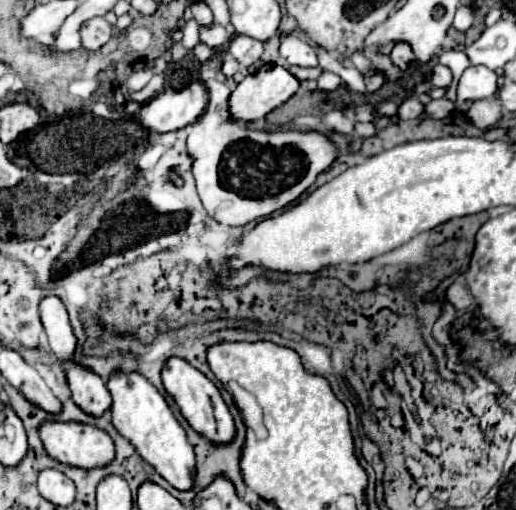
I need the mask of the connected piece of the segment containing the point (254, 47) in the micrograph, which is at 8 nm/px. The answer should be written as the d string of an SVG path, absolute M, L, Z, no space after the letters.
M237 35L229 43L229 53L245 67L257 63L263 55L263 43L257 39L251 39L247 35Z

